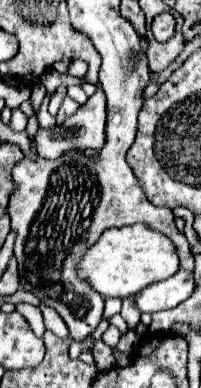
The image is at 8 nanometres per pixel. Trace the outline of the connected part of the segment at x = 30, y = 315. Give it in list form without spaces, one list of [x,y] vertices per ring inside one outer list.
[[[20,303],[20,305],[16,305],[16,311],[30,323],[32,331],[36,333],[36,337],[42,337],[42,333],[44,333],[46,329],[44,329],[44,323],[42,323],[42,313],[40,313],[40,309],[34,307],[34,305],[28,305],[28,303]]]

